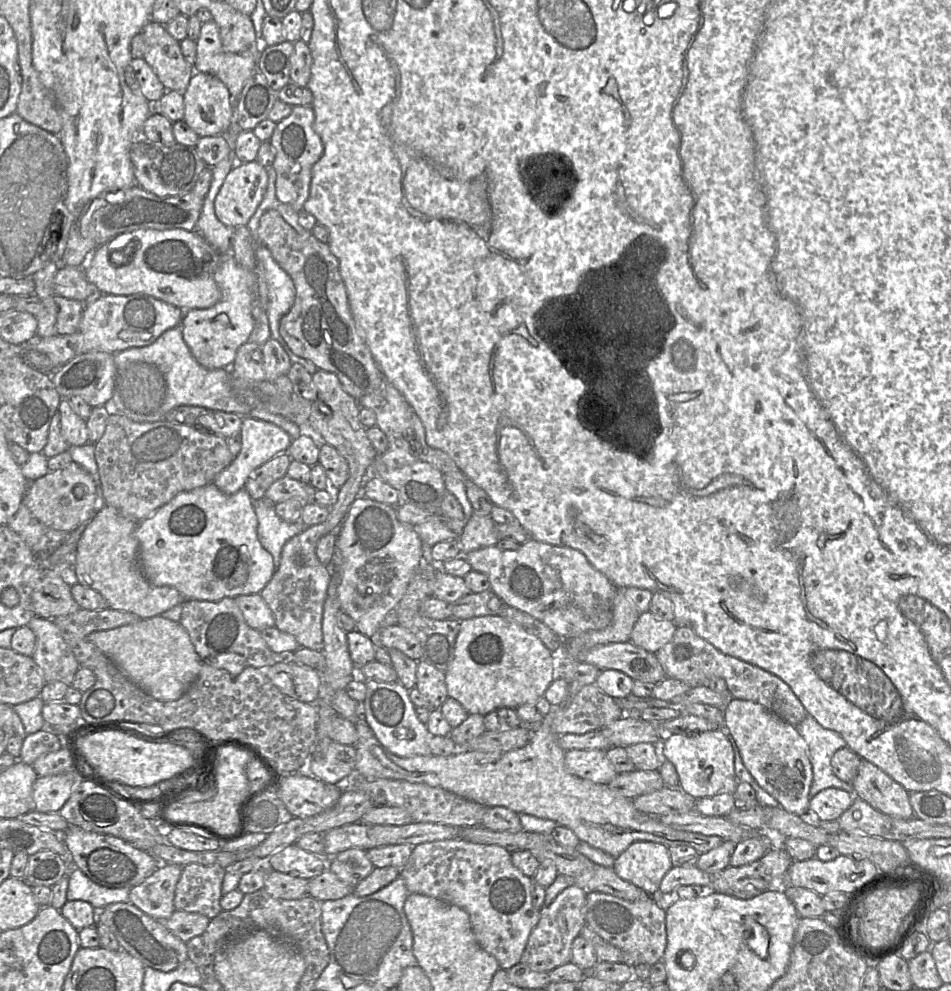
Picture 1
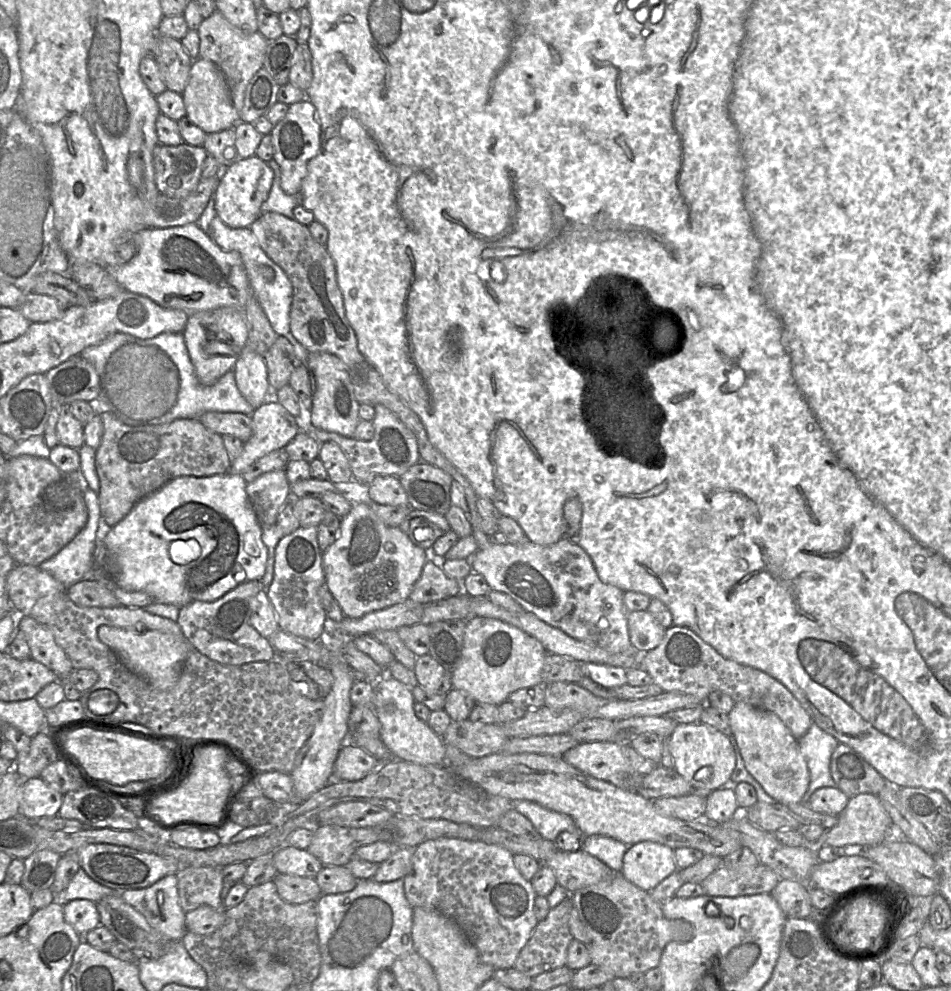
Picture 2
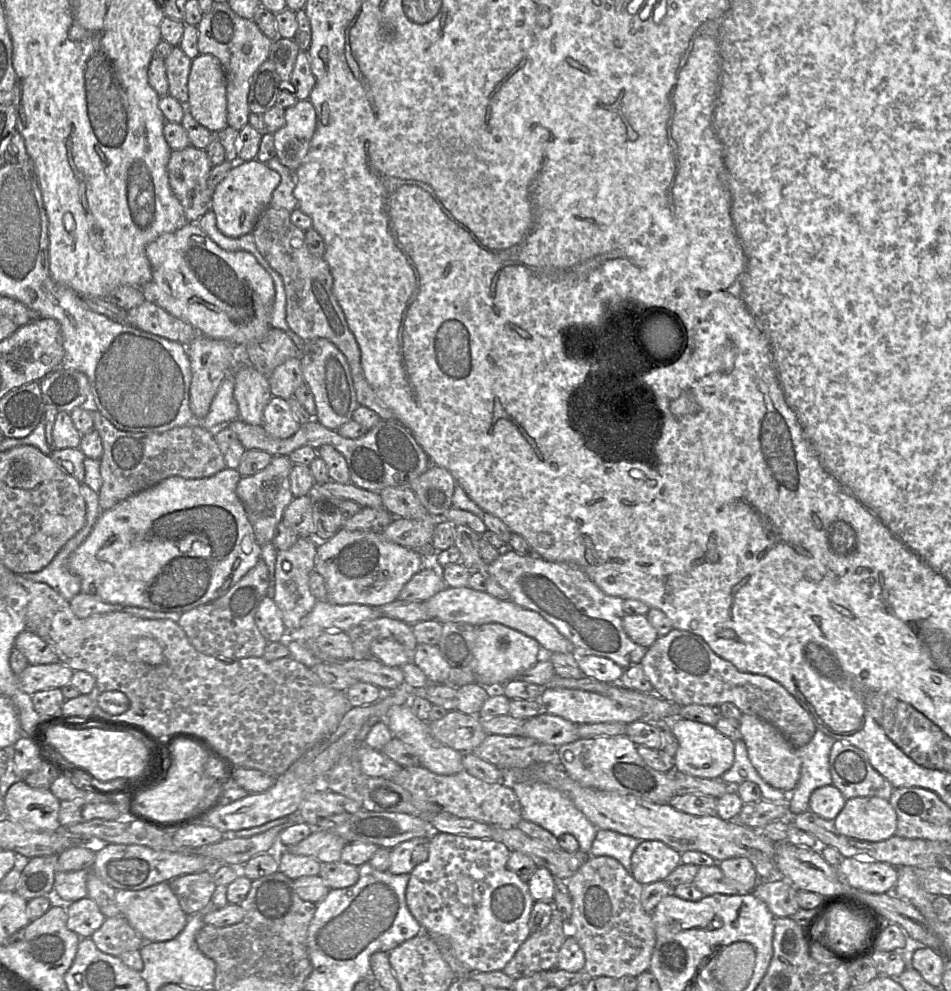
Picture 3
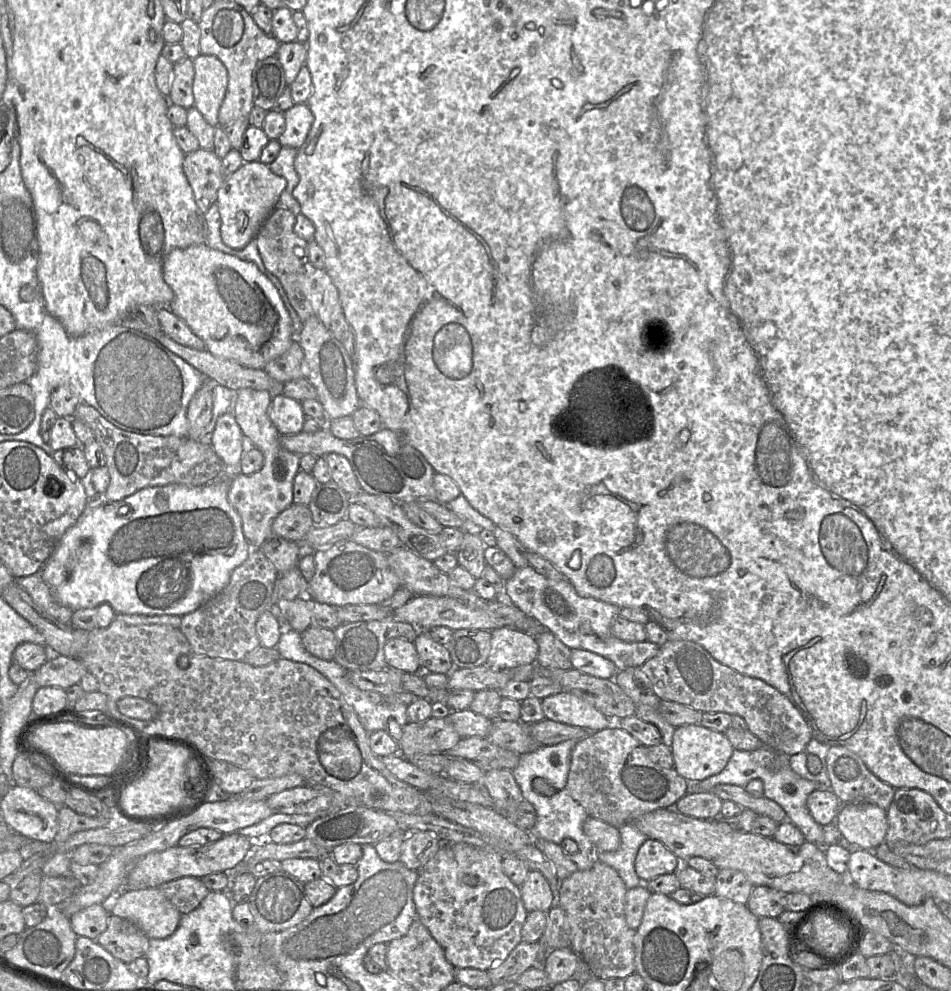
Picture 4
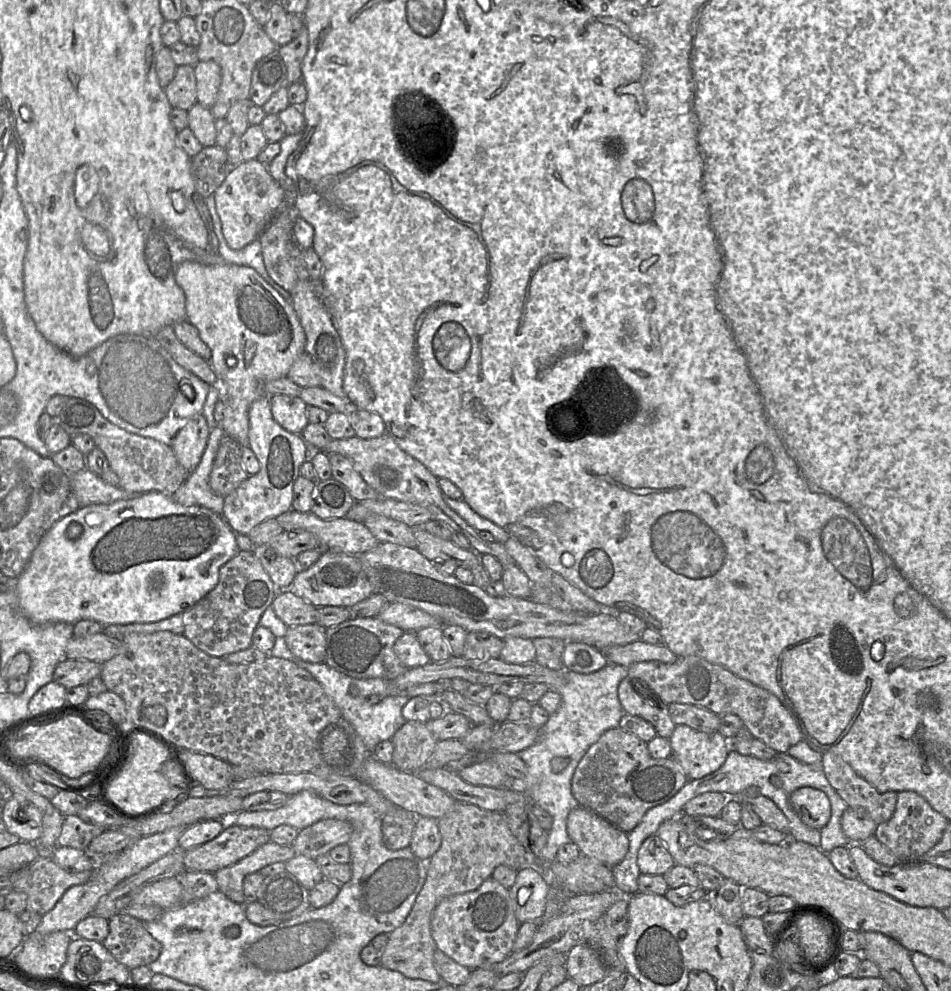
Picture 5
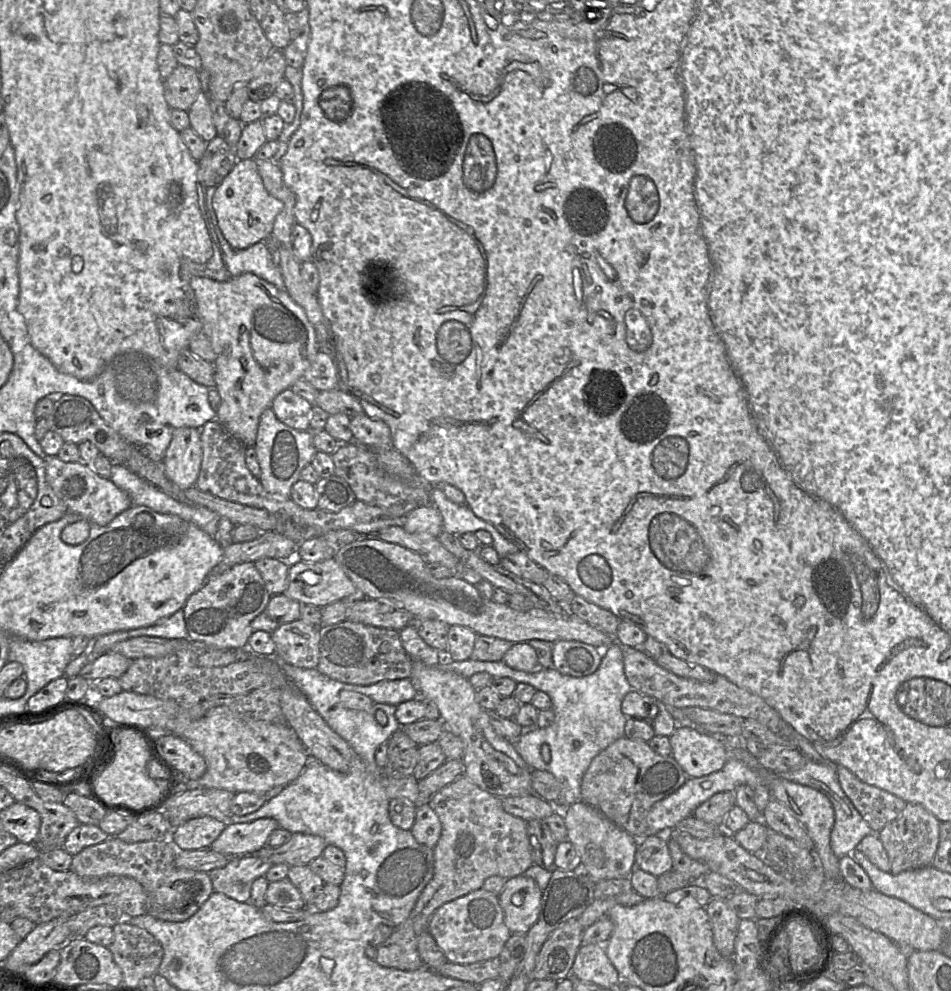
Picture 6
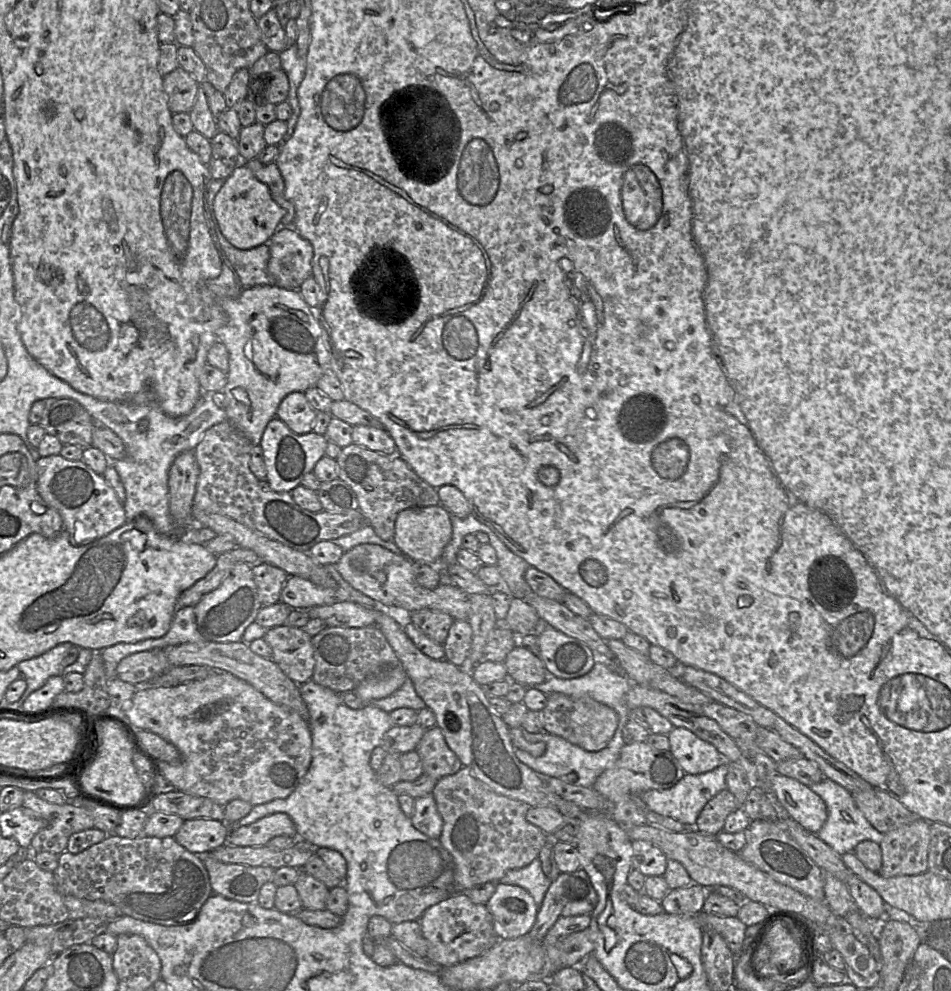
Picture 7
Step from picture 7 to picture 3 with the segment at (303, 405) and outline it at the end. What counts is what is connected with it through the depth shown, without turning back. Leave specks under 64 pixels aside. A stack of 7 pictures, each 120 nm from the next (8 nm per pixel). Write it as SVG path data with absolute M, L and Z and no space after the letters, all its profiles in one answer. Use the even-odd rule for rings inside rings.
M272 396L263 410L261 426L270 437L274 439L287 439L299 430L301 424L295 419L286 399Z

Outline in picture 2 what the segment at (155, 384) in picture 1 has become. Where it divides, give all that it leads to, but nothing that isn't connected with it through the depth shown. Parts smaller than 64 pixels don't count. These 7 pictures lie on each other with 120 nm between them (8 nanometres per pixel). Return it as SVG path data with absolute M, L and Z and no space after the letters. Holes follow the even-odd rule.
M115 333L102 342L85 348L80 354L90 362L99 377L96 405L107 410L130 427L163 425L178 419L198 419L207 412L233 412L252 415L254 408L236 386L234 371L228 371L214 384L202 385L195 373L182 333L161 333L151 339L139 339L125 333Z

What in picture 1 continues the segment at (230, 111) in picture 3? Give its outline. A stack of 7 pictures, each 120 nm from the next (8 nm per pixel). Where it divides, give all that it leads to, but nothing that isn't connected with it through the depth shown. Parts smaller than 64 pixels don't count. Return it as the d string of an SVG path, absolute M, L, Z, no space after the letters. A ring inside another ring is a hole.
M213 19L201 24L197 40L197 52L194 71L208 73L220 79L236 99L241 94L246 81L257 70L257 53L229 53L222 48L219 28Z

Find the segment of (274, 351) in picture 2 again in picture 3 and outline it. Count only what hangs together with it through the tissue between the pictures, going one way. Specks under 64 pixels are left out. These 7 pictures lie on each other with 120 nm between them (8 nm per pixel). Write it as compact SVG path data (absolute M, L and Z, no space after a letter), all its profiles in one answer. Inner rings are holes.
M300 357L290 358L274 369L268 377L272 396L289 399L304 383Z

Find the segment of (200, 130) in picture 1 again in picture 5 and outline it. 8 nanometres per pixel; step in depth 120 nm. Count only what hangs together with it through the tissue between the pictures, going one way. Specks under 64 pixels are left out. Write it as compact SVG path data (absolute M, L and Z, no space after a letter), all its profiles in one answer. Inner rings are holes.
M198 61L194 66L197 103L211 108L221 84L221 68L212 61Z

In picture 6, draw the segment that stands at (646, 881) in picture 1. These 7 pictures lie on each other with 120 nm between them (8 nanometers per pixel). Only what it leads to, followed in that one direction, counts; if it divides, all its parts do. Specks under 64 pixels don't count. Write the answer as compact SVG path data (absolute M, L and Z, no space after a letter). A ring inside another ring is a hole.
M650 835L639 839L636 867L656 877L672 870L667 835Z

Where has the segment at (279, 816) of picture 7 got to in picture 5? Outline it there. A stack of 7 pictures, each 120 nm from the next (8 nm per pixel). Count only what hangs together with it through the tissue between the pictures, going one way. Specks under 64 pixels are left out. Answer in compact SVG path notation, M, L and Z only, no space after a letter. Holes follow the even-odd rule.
M227 823L213 840L184 851L186 871L215 873L252 853L269 840L269 831Z

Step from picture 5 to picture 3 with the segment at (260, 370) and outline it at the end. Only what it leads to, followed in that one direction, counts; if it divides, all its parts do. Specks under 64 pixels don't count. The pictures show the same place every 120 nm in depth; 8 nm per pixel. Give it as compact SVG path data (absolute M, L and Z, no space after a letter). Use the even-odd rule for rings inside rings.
M188 223L148 244L146 256L151 265L152 279L141 288L145 300L189 323L199 334L225 340L242 349L249 342L262 339L271 328L269 318L275 299L274 282L251 253L226 251L211 240L197 223Z

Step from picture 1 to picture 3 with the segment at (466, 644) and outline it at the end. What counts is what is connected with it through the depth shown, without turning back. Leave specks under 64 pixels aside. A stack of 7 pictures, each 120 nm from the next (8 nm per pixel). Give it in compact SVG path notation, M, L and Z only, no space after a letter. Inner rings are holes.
M488 623L477 627L477 640L472 660L476 683L490 690L498 690L516 676L536 664L546 652L533 638L500 623Z

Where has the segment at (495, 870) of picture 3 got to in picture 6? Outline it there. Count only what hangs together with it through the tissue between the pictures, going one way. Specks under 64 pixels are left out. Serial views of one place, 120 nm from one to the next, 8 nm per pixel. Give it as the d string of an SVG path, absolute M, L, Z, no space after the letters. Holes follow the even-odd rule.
M483 888L440 906L430 918L428 932L447 960L457 964L473 964L497 958L512 935L504 922L499 895Z

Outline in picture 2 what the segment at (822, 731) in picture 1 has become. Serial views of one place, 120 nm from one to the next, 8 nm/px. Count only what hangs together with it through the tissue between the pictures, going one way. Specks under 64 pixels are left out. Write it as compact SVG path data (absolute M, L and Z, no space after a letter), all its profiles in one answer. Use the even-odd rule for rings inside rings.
M812 722L807 733L799 739L799 743L810 773L809 787L801 803L809 806L810 797L817 789L836 787L830 772L830 761L840 742Z

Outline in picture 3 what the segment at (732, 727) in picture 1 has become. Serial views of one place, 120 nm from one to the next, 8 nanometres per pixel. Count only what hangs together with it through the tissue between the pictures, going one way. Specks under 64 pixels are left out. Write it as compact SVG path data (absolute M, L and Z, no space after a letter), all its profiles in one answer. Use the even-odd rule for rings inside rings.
M742 714L739 725L749 759L758 774L773 788L791 793L801 775L801 760L797 755L797 749L791 746L772 724L755 715Z

